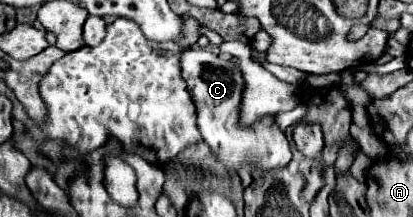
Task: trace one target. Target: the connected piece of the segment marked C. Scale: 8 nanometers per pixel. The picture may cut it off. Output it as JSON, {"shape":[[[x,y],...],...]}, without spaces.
{"shape":[[[194,47],[180,55],[180,69],[198,111],[198,129],[202,133],[202,139],[212,147],[218,161],[228,171],[238,171],[244,163],[256,165],[262,171],[288,165],[288,161],[292,159],[290,145],[284,133],[274,125],[274,117],[268,115],[248,129],[238,127],[240,95],[244,89],[244,79],[238,65],[234,65],[232,61],[224,61],[206,49]]]}

